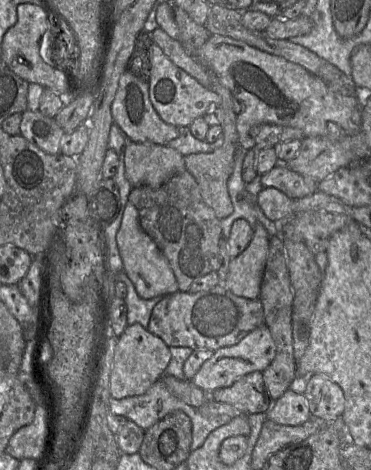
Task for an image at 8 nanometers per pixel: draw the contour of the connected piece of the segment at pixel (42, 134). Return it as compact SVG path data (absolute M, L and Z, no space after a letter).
M26 110L22 113L20 135L43 152L61 154L60 141L64 134L54 118L46 117L39 111Z

